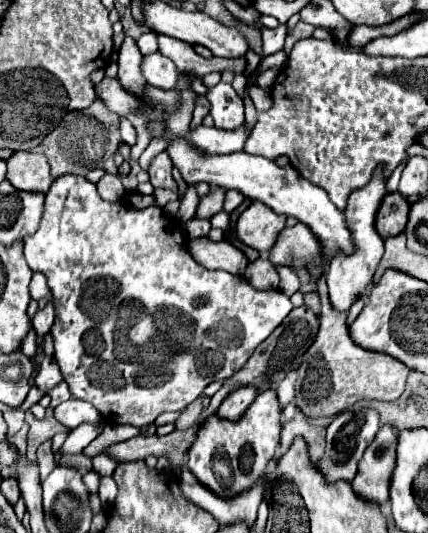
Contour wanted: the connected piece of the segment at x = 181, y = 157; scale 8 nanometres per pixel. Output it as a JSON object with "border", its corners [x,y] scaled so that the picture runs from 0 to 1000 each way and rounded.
{"border":[[[432,257],[400,261],[390,287],[404,298],[404,310],[418,317],[418,325],[437,340],[437,347],[456,347],[456,343],[479,340],[493,351],[554,355],[582,373],[614,377],[643,400],[694,407],[694,415],[727,426],[727,433],[741,441],[741,448],[755,460],[755,475],[769,486],[783,478],[787,467],[797,467],[806,475],[815,475],[825,467],[820,441],[806,426],[801,396],[792,396],[769,377],[769,366],[750,351],[727,347],[727,340],[703,332],[703,325],[694,325],[694,317],[685,317],[680,310],[652,313],[633,298],[619,298],[605,291],[582,291],[572,283],[535,287],[535,291],[516,291],[516,295],[479,295],[479,287],[460,287],[460,280],[451,280],[451,272],[442,272],[442,265]]]}

